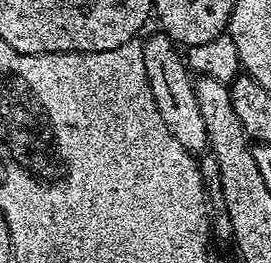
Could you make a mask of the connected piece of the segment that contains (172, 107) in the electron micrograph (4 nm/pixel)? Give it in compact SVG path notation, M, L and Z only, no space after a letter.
M154 32L154 37L143 41L143 67L147 71L147 83L151 87L151 95L155 99L157 114L163 119L167 131L183 143L189 153L201 155L209 148L207 127L203 127L203 115L199 111L199 101L195 99L194 80L187 70L187 61L182 50L166 33Z

